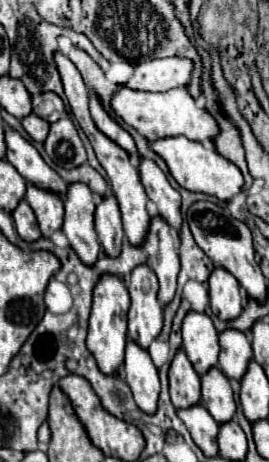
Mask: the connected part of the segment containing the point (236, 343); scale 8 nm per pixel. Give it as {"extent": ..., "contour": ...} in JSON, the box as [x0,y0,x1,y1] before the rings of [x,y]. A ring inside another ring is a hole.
{"extent":[219,328,253,380],"contour":[[[227,328],[219,334],[219,342],[221,342],[219,368],[227,378],[241,380],[241,376],[247,370],[247,362],[253,356],[249,338],[241,330]]]}

